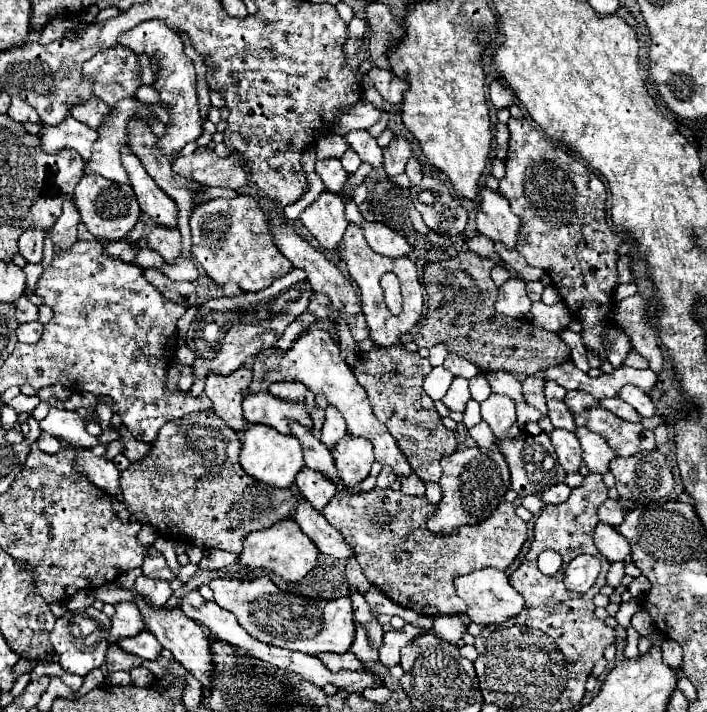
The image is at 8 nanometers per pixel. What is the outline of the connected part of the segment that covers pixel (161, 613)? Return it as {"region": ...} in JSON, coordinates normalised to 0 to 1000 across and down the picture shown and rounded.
{"region":[[[197,841],[197,858],[202,861],[205,875],[208,875],[211,886],[222,895],[222,900],[233,912],[239,912],[245,917],[245,923],[253,926],[259,931],[259,937],[264,937],[279,956],[284,956],[290,965],[296,965],[298,954],[301,954],[301,942],[304,942],[304,931],[298,928],[301,926],[301,920],[298,920],[298,906],[301,906],[298,895],[290,895],[284,881],[273,869],[259,864],[256,855],[214,858],[214,853],[208,853],[208,847],[202,847],[202,841]]]}

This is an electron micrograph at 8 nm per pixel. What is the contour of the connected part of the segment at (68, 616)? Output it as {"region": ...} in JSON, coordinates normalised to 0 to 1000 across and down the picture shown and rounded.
{"region":[[[132,853],[115,858],[95,858],[89,867],[83,867],[78,872],[78,883],[69,892],[83,934],[106,948],[123,948],[129,940],[143,937],[143,931],[149,928],[149,914],[154,909],[154,878],[157,869]]]}

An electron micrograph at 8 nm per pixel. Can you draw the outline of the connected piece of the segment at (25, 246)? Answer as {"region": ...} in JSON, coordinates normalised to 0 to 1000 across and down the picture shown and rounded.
{"region":[[[41,322],[27,333],[27,355],[41,367],[41,369],[58,369],[61,364],[61,336],[64,324]]]}

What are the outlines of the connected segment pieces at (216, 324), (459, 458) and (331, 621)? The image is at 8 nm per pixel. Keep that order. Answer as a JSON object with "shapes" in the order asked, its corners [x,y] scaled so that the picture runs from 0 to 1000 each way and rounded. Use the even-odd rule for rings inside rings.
{"shapes":[[[[412,378],[372,409],[341,417],[298,420],[284,428],[264,468],[264,485],[287,487],[290,496],[290,501],[279,501],[273,510],[273,532],[290,532],[298,524],[324,527],[347,513],[352,501],[364,499],[375,487],[383,487],[400,471],[403,459],[434,434],[440,412],[434,386],[429,386],[423,378]]],[[[703,628],[697,631],[655,631],[624,645],[627,667],[621,681],[627,687],[627,701],[618,709],[618,721],[604,732],[604,743],[621,751],[638,751],[646,740],[675,737],[686,732],[697,715],[706,712],[720,687],[720,656],[714,642]]],[[[378,808],[355,816],[335,813],[304,813],[296,819],[304,833],[304,847],[332,861],[338,878],[372,903],[400,909],[409,914],[426,914],[448,920],[454,914],[491,917],[502,897],[502,872],[494,838],[479,841],[443,841],[417,833],[397,830]]]]}

